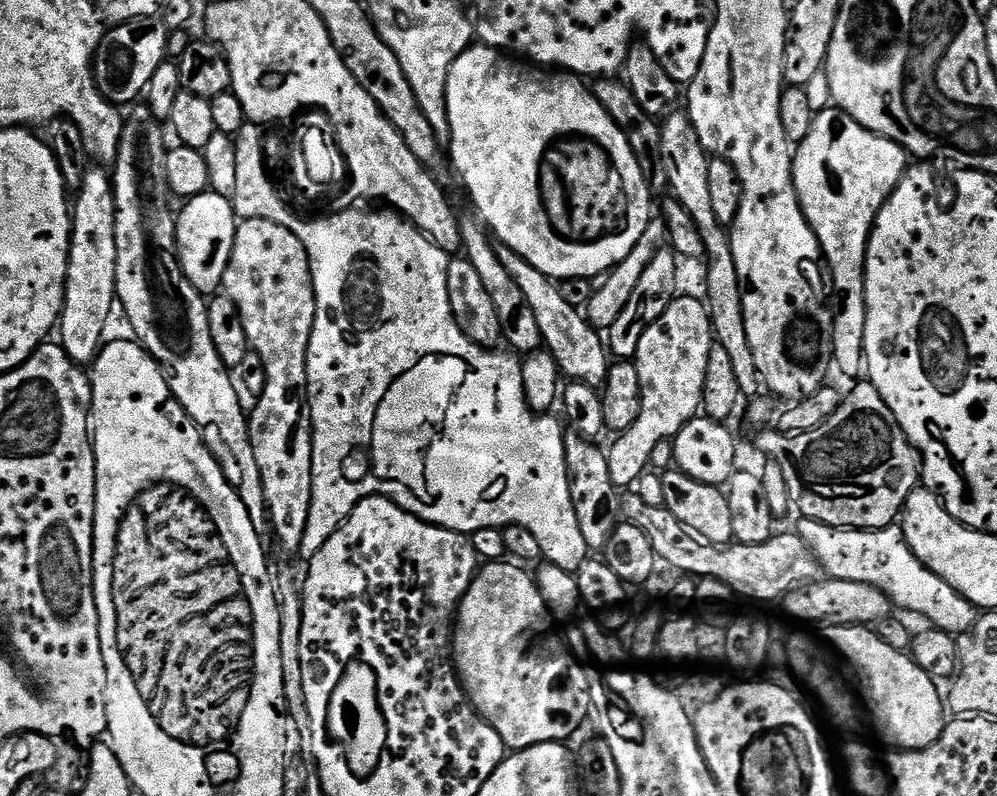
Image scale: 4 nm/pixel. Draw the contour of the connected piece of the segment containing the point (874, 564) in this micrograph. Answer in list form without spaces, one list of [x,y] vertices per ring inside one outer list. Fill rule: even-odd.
[[[801,517],[795,532],[806,542],[821,569],[833,580],[864,582],[882,590],[897,609],[921,614],[935,629],[953,636],[968,632],[980,617],[979,609],[938,578],[910,550],[904,529],[895,524],[880,529],[832,528]]]

